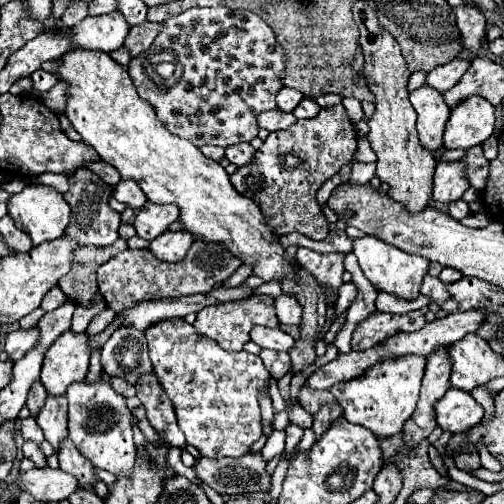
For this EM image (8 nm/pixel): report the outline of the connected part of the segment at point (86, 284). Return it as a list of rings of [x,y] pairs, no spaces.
[[[118,238],[114,244],[104,248],[82,246],[74,250],[74,264],[66,276],[58,280],[60,290],[72,298],[76,304],[88,306],[92,296],[98,292],[96,288],[96,270],[108,262],[118,252],[126,250],[126,240]]]

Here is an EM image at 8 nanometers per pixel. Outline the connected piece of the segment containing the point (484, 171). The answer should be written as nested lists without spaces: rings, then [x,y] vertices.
[[[480,146],[470,148],[460,162],[466,164],[466,180],[470,182],[470,186],[476,190],[484,188],[488,178],[488,160],[484,158],[482,148]]]

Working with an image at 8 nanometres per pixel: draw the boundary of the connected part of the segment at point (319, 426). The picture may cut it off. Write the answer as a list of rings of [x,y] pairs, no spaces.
[[[326,404],[326,406],[322,406],[314,414],[314,424],[312,424],[312,430],[316,432],[316,436],[320,436],[334,422],[334,418],[338,418],[340,414],[342,414],[340,404]]]

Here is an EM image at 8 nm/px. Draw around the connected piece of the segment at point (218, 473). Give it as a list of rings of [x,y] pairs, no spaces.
[[[244,454],[240,458],[200,458],[194,466],[196,476],[214,488],[220,496],[246,496],[268,490],[270,476],[260,454]]]

